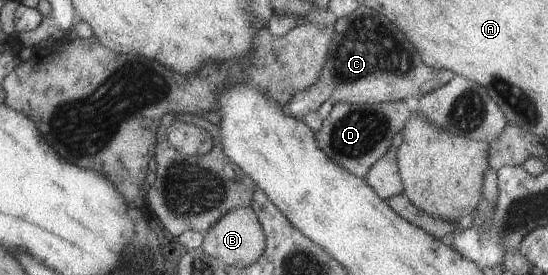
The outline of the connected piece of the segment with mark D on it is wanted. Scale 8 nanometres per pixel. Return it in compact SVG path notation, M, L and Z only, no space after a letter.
M403 100L351 105L335 102L314 137L328 159L349 174L364 179L371 165L392 147L393 136L403 129L409 115Z

